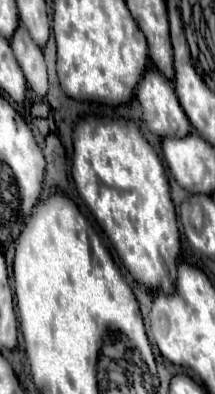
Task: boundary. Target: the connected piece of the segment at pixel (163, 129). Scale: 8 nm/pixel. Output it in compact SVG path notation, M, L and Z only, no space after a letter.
M150 68L144 72L144 78L138 84L136 96L142 104L144 120L154 134L162 138L164 136L180 138L192 130L190 120L174 92L172 80L162 76L156 68Z

